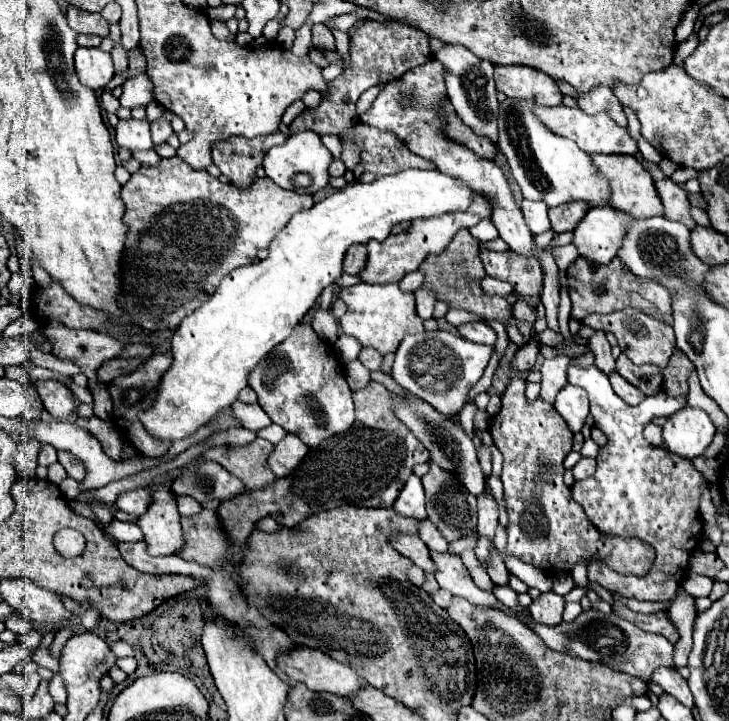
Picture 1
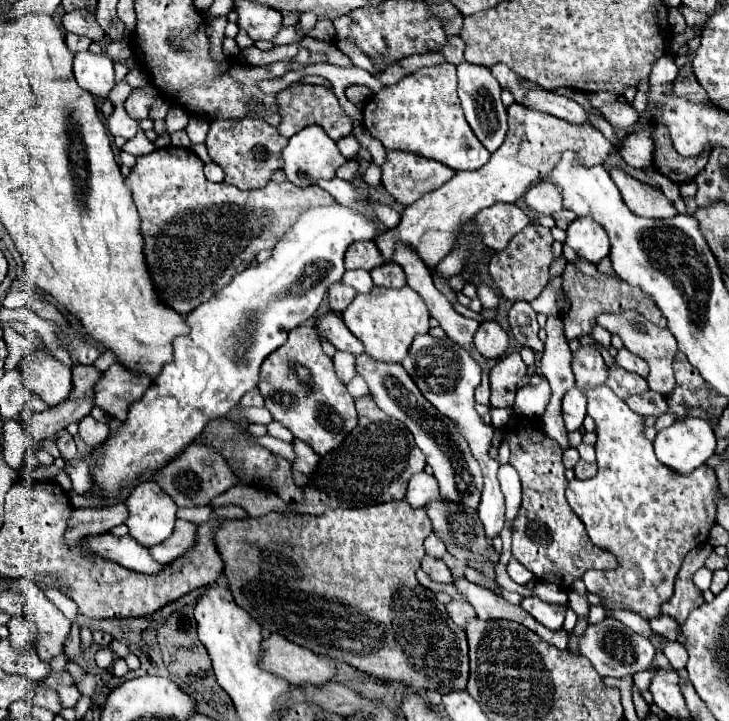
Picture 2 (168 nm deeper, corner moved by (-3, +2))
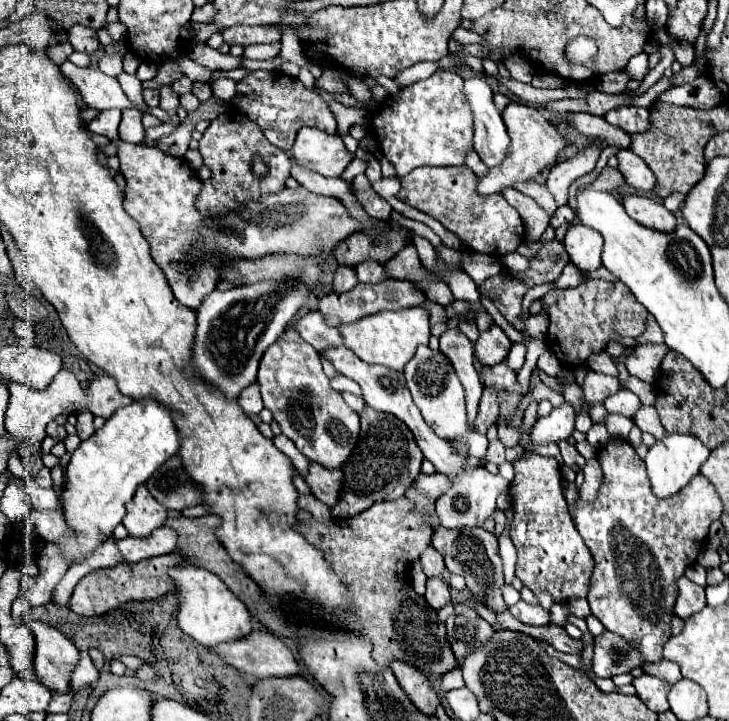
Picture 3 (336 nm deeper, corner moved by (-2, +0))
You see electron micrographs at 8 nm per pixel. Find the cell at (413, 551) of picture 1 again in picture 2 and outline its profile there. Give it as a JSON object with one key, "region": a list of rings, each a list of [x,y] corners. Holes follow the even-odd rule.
{"region":[[[424,556],[424,560],[422,560],[422,570],[424,570],[434,582],[440,582],[440,584],[450,584],[450,582],[452,582],[452,572],[448,570],[448,566],[446,566],[442,560]]]}

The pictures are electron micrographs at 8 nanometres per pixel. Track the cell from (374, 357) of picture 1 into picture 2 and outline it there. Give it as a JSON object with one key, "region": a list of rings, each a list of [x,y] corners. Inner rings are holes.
{"region":[[[326,312],[326,314],[318,316],[314,328],[318,332],[318,338],[330,342],[336,350],[344,350],[354,356],[364,354],[362,342],[346,328],[346,324],[338,312]]]}

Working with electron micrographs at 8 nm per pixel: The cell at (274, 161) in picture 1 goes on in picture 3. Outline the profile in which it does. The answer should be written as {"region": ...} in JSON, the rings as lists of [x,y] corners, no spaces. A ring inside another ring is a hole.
{"region":[[[301,128],[291,148],[291,156],[297,166],[327,178],[341,176],[341,172],[353,158],[339,134],[331,136],[319,128]]]}

